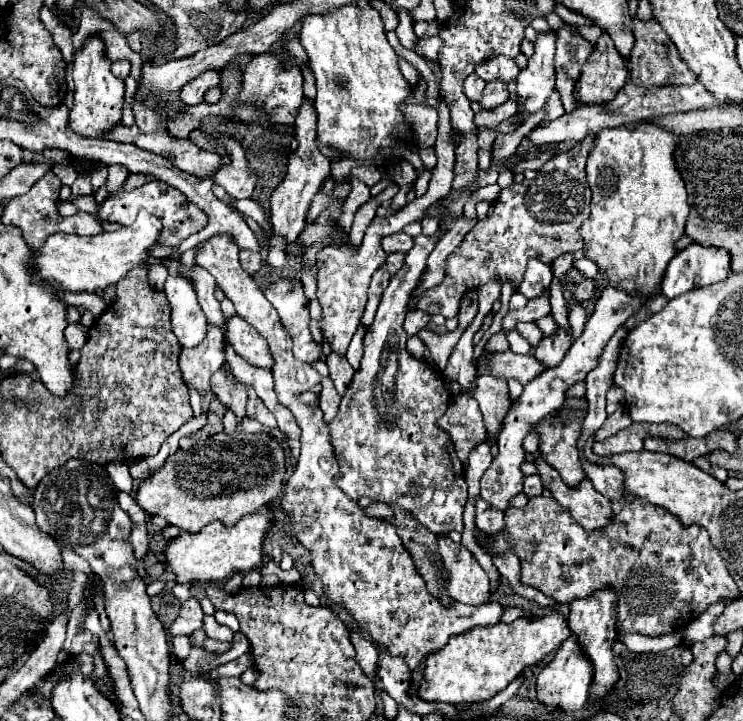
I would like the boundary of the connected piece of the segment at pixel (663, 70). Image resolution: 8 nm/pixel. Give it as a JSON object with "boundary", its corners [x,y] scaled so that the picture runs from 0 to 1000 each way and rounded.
{"boundary":[[[851,25],[848,42],[856,50],[856,61],[851,67],[848,86],[845,86],[851,117],[864,119],[864,122],[883,122],[883,119],[896,119],[896,117],[915,119],[915,117],[934,117],[937,114],[937,103],[926,97],[921,83],[913,78],[910,64],[904,61],[904,55],[896,50],[896,44],[888,39],[888,33],[883,28],[861,31],[859,25]]]}

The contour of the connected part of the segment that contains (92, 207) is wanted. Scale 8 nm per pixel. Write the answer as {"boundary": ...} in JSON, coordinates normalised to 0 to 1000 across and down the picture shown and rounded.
{"boundary":[[[124,269],[100,275],[97,282],[106,290],[106,293],[121,295],[124,298],[131,297],[131,283],[128,280],[128,273]]]}

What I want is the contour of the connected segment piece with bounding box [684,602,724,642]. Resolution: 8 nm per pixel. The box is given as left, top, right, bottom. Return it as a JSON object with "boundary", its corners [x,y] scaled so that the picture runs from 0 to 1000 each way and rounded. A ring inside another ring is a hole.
{"boundary":[[[974,835],[958,838],[945,854],[939,854],[931,865],[923,868],[923,882],[921,882],[921,885],[923,885],[923,888],[931,885],[931,890],[942,890],[942,888],[950,888],[950,885],[961,882],[958,865],[961,865],[961,860],[972,852],[972,846],[974,846]]]}

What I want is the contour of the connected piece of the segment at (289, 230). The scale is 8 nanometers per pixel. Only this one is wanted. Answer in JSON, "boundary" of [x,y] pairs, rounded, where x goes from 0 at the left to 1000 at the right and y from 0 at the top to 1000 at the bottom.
{"boundary":[[[409,139],[398,164],[398,194],[401,208],[388,216],[388,241],[374,255],[374,261],[363,272],[363,291],[366,291],[366,319],[374,327],[385,327],[388,336],[401,333],[404,322],[409,319],[409,300],[415,291],[415,280],[431,264],[433,250],[444,241],[444,219],[433,216],[425,205],[425,155],[423,144]]]}

